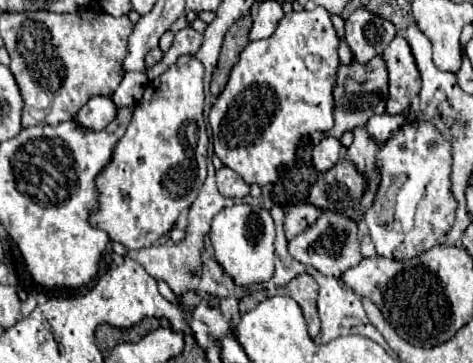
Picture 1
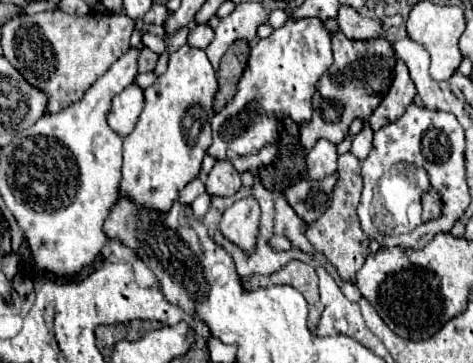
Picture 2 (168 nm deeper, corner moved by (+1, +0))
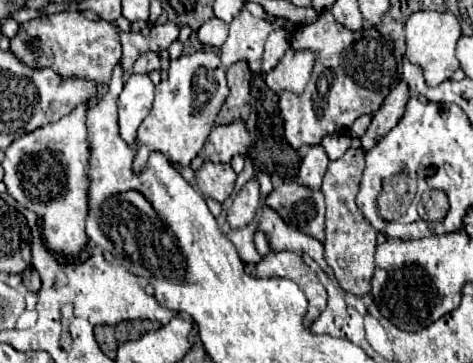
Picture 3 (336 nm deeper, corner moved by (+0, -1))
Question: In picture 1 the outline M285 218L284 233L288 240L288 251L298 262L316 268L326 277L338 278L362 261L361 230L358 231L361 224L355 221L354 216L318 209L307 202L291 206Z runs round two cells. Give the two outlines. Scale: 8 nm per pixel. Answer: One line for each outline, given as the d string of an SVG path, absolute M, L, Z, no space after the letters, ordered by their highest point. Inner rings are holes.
M300 203L290 207L285 215L284 233L288 241L292 241L297 234L307 230L320 217L321 209L313 207L311 203Z
M321 209L320 217L314 224L288 241L288 251L295 260L307 267L316 268L326 277L342 277L346 270L357 266L363 259L360 250L361 230L358 231L360 225L352 215Z

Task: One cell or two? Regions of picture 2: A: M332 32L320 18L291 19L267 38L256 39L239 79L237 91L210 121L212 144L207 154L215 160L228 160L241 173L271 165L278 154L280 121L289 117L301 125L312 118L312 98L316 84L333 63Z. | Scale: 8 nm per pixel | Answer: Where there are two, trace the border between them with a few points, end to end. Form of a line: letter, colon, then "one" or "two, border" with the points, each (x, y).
A: one

